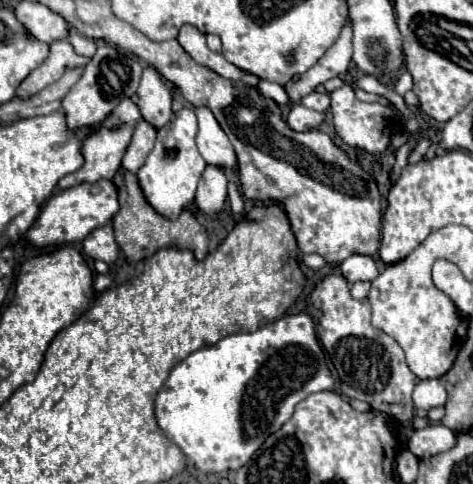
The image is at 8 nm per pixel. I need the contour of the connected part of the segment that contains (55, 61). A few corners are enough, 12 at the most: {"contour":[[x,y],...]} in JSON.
{"contour":[[54,41],[50,55],[18,87],[30,97],[56,83],[70,67],[84,67],[68,41]]}

